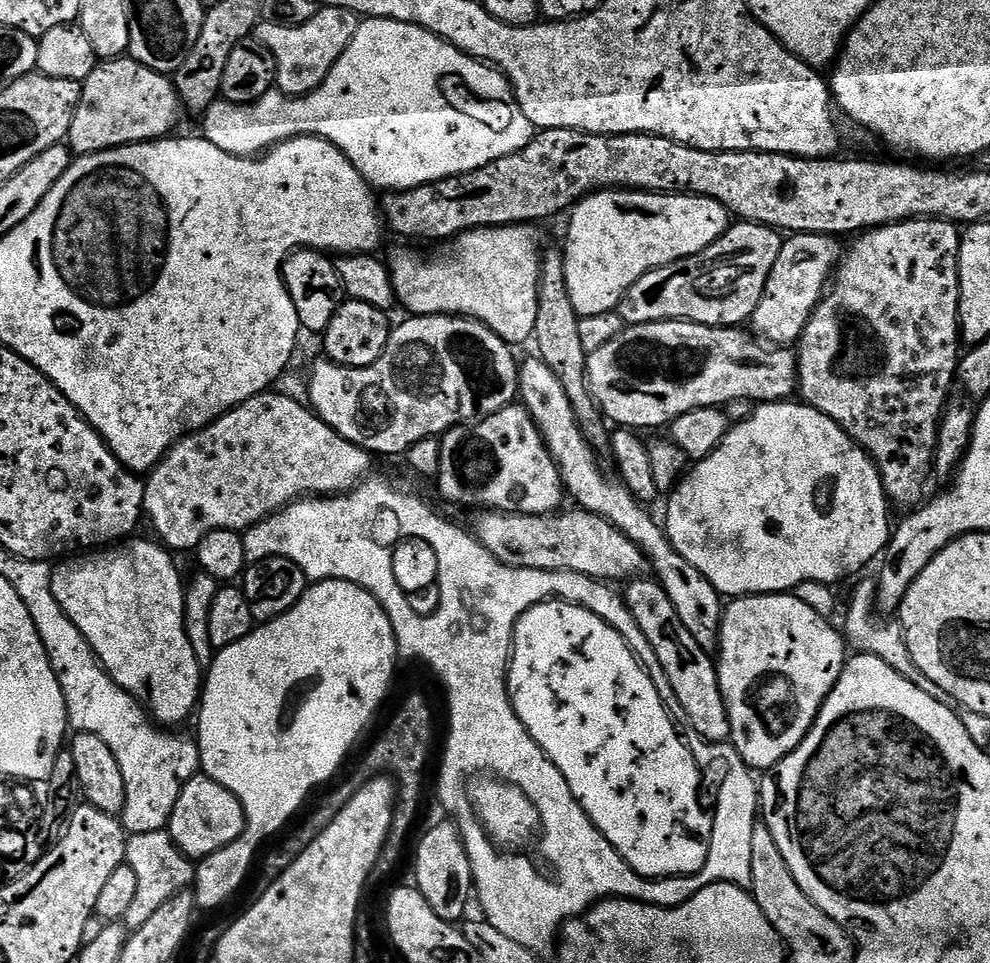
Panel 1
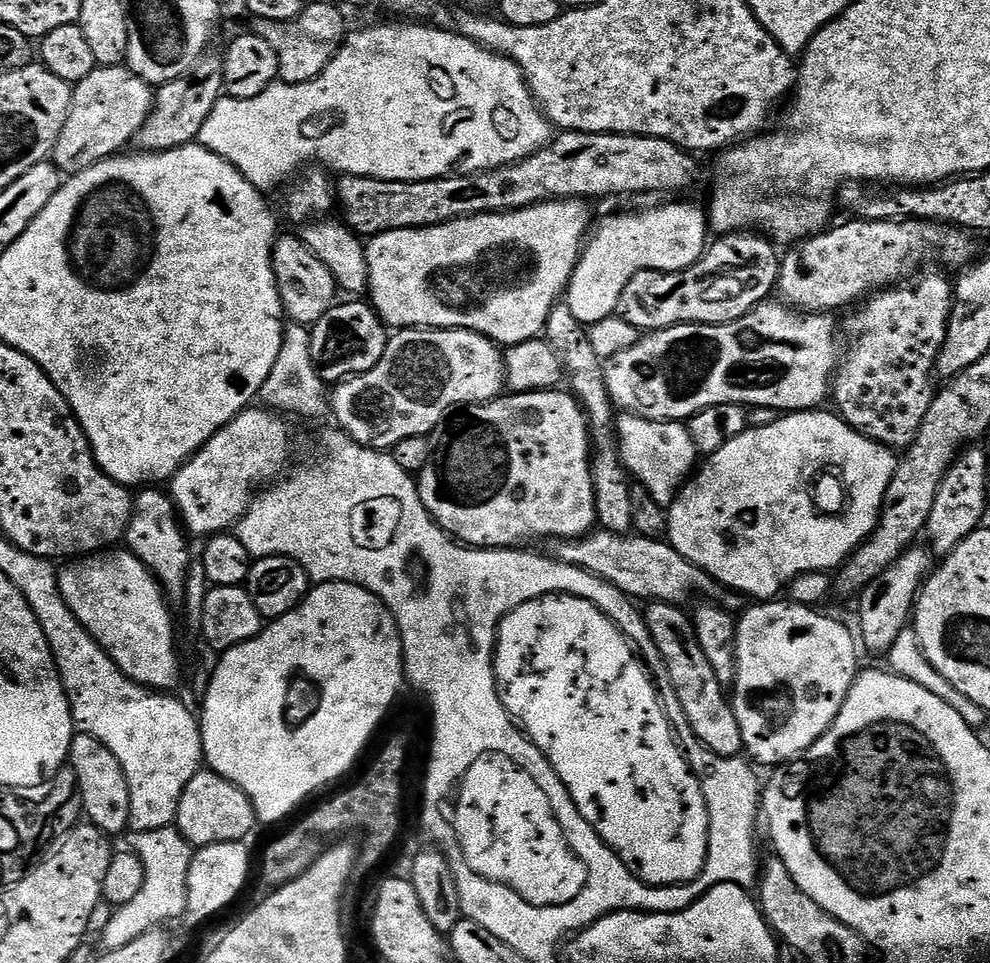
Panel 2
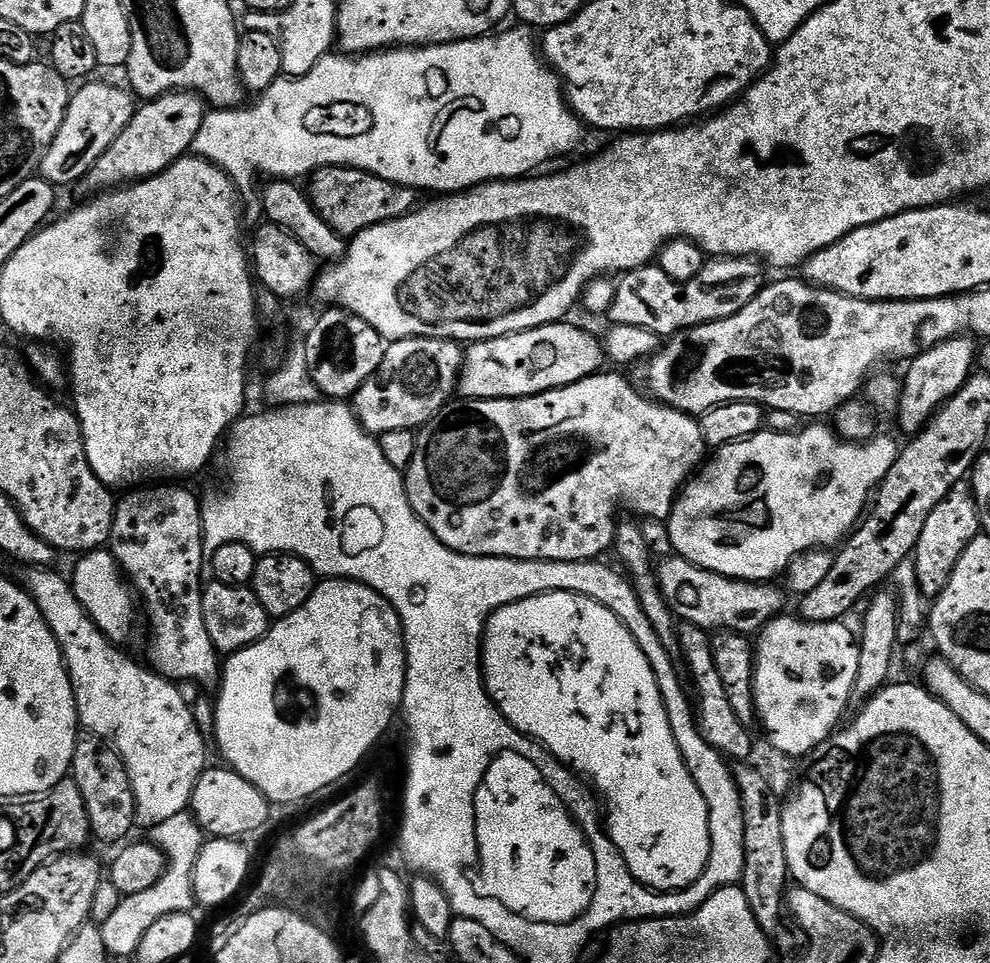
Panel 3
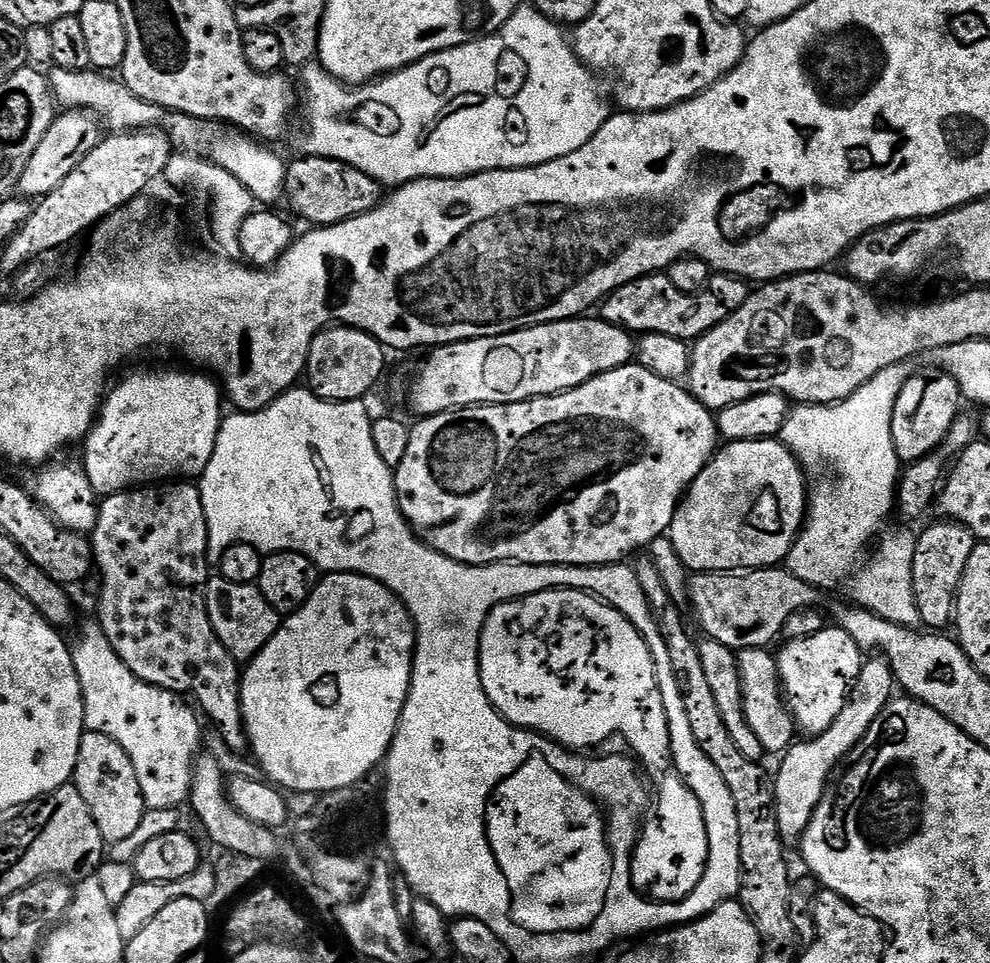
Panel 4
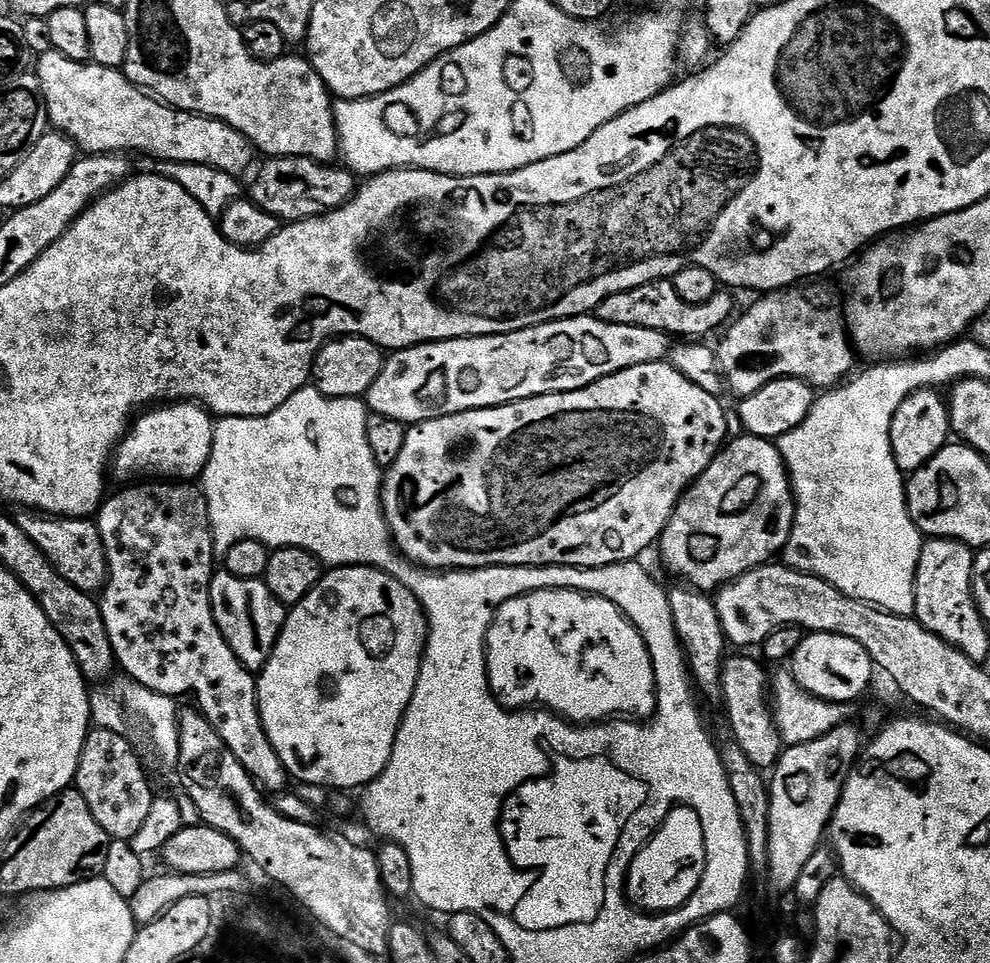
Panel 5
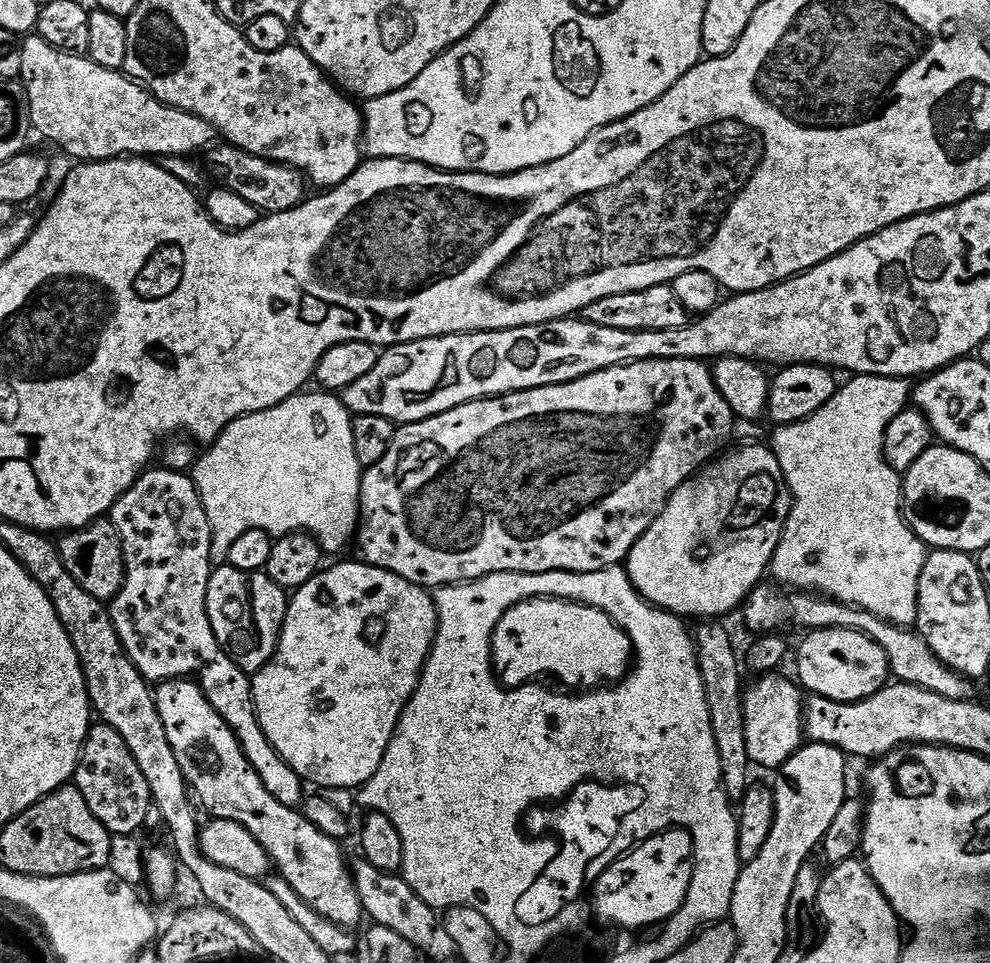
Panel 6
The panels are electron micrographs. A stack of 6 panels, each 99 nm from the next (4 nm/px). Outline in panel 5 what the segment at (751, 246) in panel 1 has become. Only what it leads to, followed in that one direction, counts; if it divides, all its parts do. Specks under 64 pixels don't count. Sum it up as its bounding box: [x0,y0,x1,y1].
[594,279,733,338]

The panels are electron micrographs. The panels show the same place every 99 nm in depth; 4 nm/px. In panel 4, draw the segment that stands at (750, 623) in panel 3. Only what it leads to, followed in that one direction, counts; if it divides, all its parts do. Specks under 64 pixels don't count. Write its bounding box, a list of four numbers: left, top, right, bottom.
[688,566,821,650]

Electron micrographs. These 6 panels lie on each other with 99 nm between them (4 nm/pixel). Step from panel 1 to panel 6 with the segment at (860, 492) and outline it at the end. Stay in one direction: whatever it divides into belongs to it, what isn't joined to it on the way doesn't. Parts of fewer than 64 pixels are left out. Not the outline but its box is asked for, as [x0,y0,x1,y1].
[626,444,792,618]

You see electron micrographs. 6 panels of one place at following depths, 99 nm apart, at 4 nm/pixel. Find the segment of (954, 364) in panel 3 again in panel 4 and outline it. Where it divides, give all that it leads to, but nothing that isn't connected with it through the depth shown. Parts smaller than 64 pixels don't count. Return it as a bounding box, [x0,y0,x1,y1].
[892,370,962,466]

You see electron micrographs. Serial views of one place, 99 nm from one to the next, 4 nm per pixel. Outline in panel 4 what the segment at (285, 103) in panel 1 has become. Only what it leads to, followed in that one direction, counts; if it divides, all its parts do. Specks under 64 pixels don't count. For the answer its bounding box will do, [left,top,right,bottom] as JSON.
[302,6,610,186]

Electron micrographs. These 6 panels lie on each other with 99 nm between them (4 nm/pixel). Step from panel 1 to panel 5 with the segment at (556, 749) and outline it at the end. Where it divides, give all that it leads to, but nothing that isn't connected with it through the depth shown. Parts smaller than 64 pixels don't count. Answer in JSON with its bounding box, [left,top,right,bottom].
[486,588,706,914]

